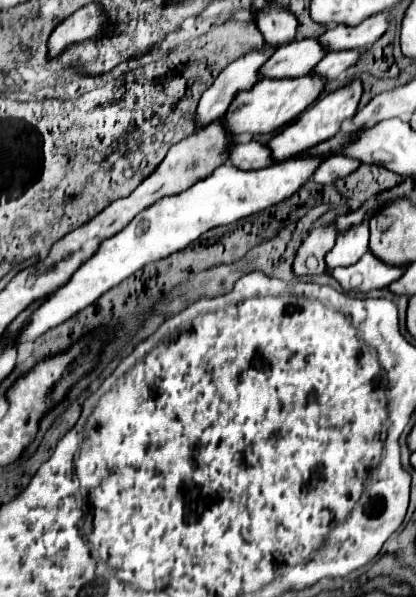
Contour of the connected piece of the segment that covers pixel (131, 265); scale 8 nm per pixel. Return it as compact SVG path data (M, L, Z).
M324 157L288 159L272 167L264 167L260 171L240 171L224 163L218 169L214 169L214 173L208 175L206 179L194 183L190 189L172 197L164 197L158 203L150 205L146 211L136 215L120 233L116 233L112 239L102 243L100 249L70 277L70 283L62 285L60 289L48 295L46 303L30 317L28 325L22 329L20 343L34 341L50 327L64 323L74 313L92 305L102 293L116 287L120 281L136 273L146 263L164 259L188 247L204 231L218 225L234 223L242 217L268 209L280 203L282 199L294 195L312 177L314 169L322 159Z

